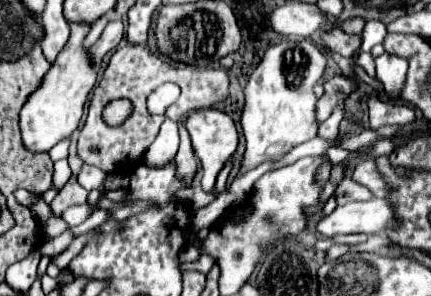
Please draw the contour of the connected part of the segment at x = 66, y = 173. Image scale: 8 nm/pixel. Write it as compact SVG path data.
M67 159L55 163L55 173L53 173L53 177L55 177L53 189L49 189L47 195L43 195L43 199L45 199L47 203L51 203L51 199L53 199L53 197L63 189L63 185L71 179L71 169L69 169L69 165L67 165Z

